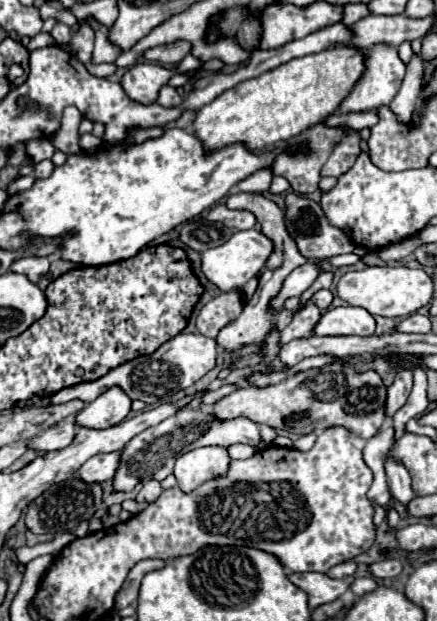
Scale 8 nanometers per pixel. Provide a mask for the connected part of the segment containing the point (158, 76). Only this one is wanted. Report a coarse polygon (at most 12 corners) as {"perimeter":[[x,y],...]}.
{"perimeter":[[139,63],[123,75],[133,101],[155,103],[175,69]]}

